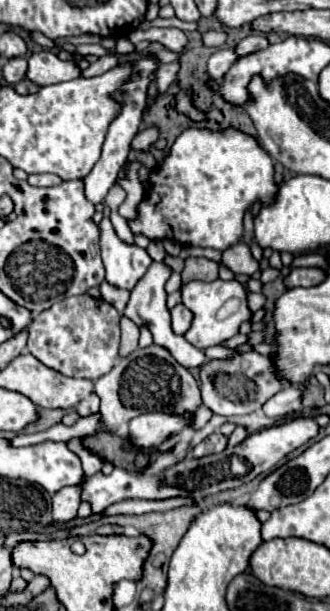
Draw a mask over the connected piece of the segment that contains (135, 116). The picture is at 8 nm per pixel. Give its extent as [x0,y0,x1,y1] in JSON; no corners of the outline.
[84,55,158,205]

